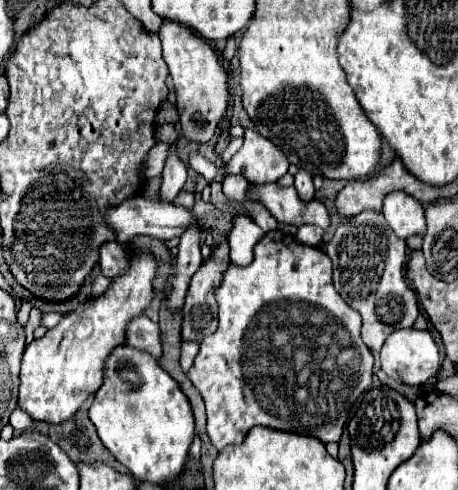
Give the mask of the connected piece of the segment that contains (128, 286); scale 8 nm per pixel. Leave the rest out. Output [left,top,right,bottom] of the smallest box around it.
[19,249,157,423]

